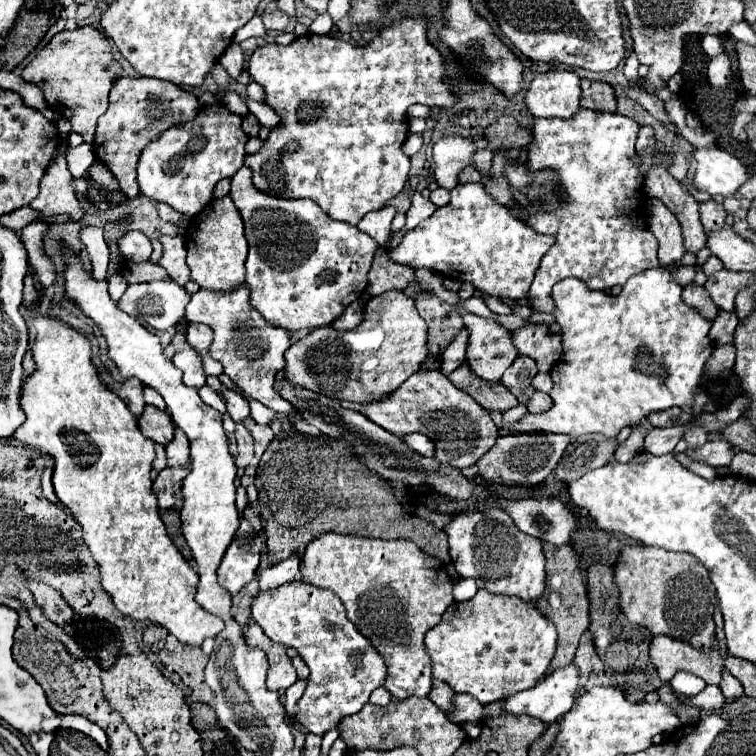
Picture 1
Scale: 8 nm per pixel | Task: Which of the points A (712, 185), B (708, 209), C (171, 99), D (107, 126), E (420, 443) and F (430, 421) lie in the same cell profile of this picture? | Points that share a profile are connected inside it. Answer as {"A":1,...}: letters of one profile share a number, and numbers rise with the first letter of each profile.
{"A":1,"B":2,"C":3,"D":3,"E":4,"F":5}

